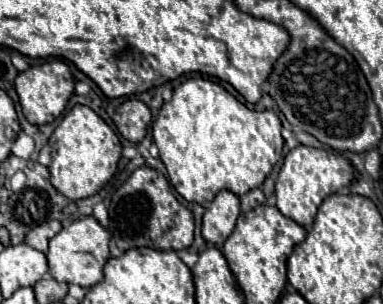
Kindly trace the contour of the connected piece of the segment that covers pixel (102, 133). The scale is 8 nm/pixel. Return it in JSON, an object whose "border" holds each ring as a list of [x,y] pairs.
{"border":[[[75,105],[55,127],[49,137],[51,147],[51,165],[49,165],[49,181],[53,187],[61,191],[71,201],[85,199],[95,195],[117,171],[117,163],[121,157],[121,143],[115,131],[87,105]]]}

